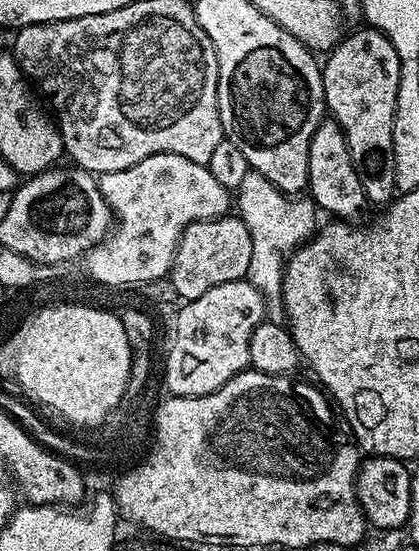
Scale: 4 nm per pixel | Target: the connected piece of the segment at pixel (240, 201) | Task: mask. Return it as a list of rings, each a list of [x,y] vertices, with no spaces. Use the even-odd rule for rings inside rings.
[[[250,170],[235,190],[235,212],[247,226],[247,234],[251,234],[251,266],[247,278],[266,301],[268,319],[284,321],[285,303],[281,300],[281,291],[285,265],[305,241],[313,239],[319,227],[319,209],[312,199],[280,192],[263,174]]]

